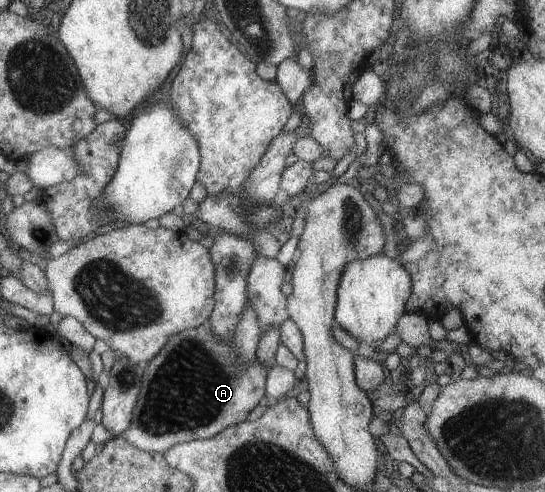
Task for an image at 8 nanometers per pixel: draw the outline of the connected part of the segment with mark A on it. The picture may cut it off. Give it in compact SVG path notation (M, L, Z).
M208 320L198 327L174 334L161 347L161 350L144 365L141 386L132 410L130 425L119 437L138 449L164 453L170 446L197 439L208 439L229 425L245 421L245 417L257 406L264 395L266 365L260 365L256 359L245 371L240 370L240 361L236 358L231 341L218 339L208 329Z

